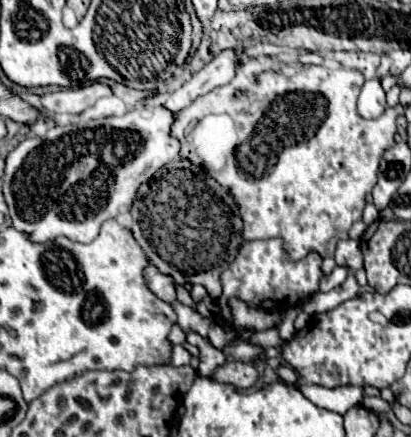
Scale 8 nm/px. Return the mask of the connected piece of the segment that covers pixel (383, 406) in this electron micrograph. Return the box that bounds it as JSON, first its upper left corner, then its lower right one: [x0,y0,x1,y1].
[363,395,391,415]

